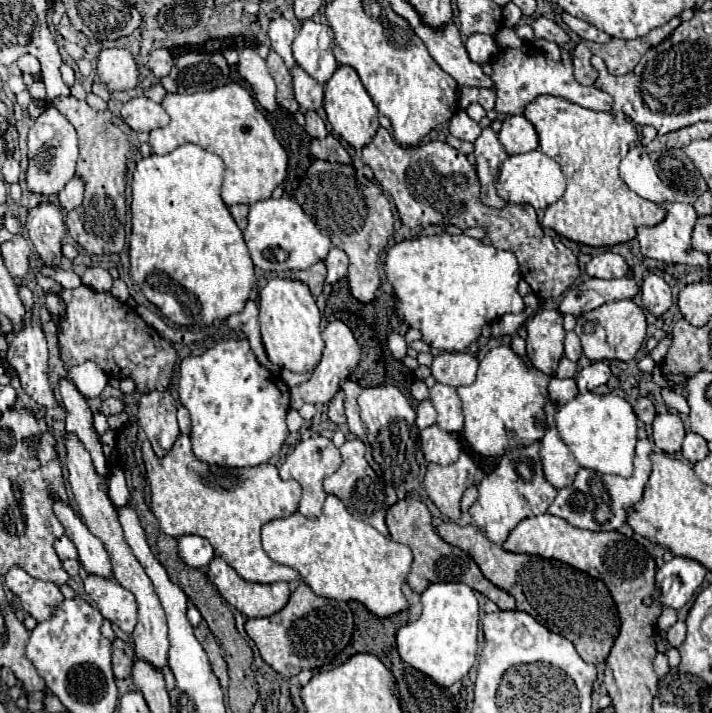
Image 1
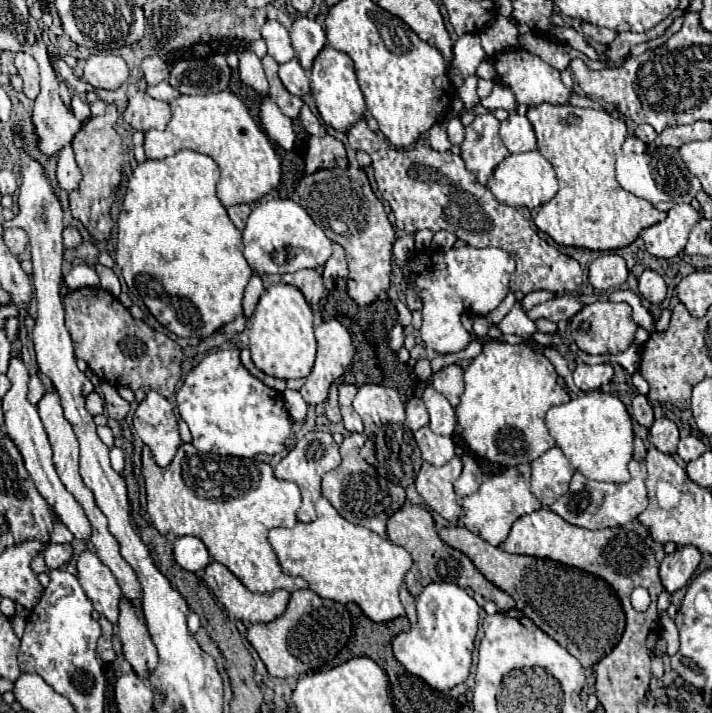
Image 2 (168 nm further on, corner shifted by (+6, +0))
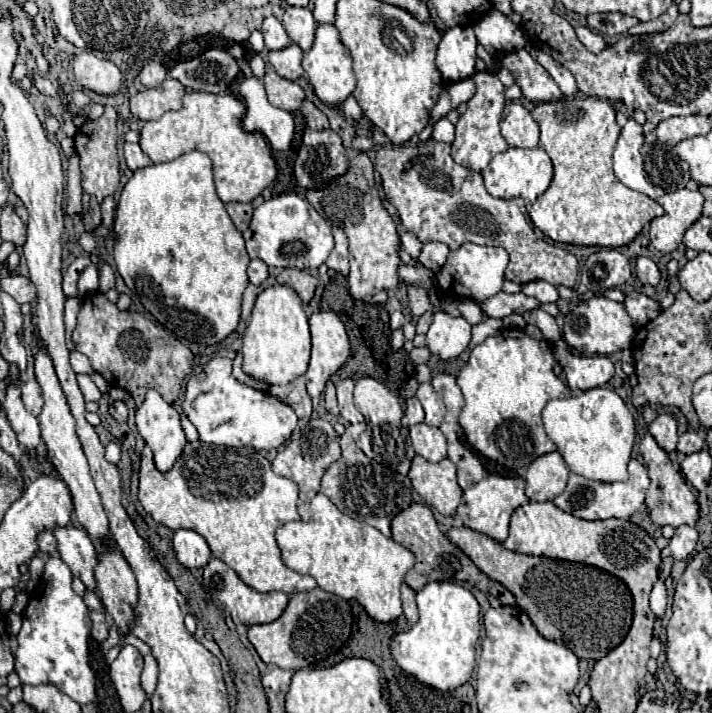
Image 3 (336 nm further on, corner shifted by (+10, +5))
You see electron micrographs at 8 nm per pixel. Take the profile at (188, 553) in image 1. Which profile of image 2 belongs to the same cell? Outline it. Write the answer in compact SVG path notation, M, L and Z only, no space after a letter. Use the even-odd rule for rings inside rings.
M195 536L175 538L175 542L173 542L173 556L175 556L177 564L181 568L189 570L189 572L203 570L211 562L205 544L199 538L195 538Z

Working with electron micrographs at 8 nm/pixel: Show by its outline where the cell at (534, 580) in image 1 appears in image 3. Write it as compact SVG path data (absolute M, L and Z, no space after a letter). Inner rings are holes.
M469 527L451 529L447 537L487 577L499 581L515 595L517 605L529 615L545 639L565 643L579 659L597 661L627 637L633 621L633 597L627 585L615 575L583 563L521 555Z

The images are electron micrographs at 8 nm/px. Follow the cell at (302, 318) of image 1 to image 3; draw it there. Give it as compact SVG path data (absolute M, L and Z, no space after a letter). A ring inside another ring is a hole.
M287 285L263 289L243 333L243 371L267 385L287 385L307 371L309 351L309 325L299 295Z

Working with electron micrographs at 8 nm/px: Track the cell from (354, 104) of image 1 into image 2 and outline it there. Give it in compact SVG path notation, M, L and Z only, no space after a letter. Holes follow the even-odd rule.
M329 46L321 50L321 54L315 58L311 68L311 94L315 98L315 106L323 118L323 122L337 132L349 132L349 128L365 116L365 98L359 90L353 60Z

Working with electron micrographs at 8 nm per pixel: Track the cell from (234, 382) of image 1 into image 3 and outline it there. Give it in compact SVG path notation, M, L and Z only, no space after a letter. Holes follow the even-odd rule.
M215 357L203 371L187 381L183 411L197 427L201 441L227 447L251 445L255 449L277 449L297 427L295 411L277 397L251 389L231 375L231 359Z

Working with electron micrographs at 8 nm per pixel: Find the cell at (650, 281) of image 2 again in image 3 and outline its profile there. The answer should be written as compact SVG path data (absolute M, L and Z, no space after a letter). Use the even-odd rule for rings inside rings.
M637 257L635 259L635 273L645 285L657 285L661 279L659 267L649 257Z

